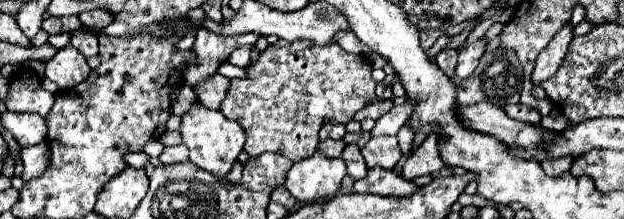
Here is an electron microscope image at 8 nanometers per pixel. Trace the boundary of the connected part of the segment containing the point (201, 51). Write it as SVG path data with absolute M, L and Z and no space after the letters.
M200 28L196 34L196 42L192 46L192 52L196 52L196 64L188 64L188 72L184 72L184 82L188 86L196 86L198 82L206 80L208 76L212 76L216 72L216 68L228 58L228 54L240 46L252 46L256 40L260 38L260 34L240 34L240 36L220 36L214 34L206 28Z

